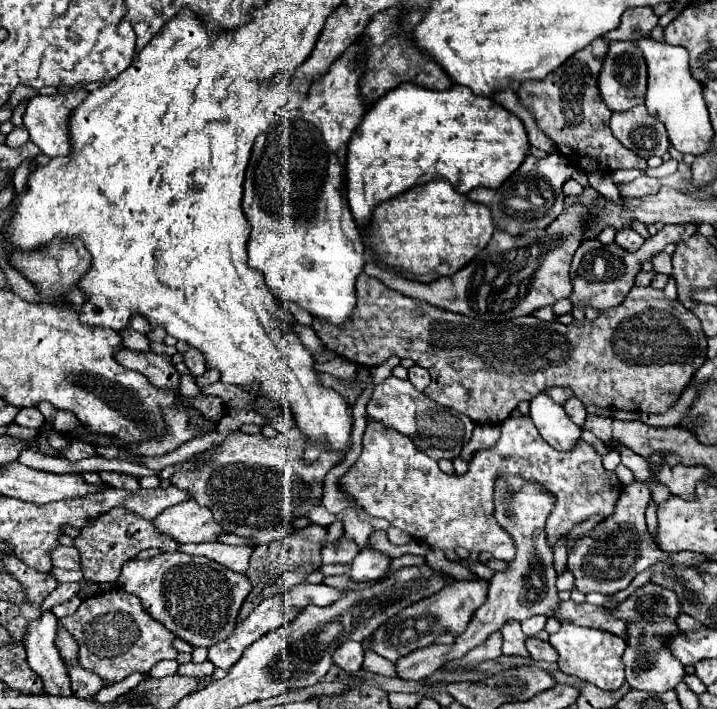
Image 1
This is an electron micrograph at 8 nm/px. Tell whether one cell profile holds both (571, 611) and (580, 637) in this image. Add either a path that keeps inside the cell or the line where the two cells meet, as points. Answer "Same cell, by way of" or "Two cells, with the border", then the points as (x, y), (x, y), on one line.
Two cells, with the border (561, 623), (564, 621), (576, 624), (577, 626), (611, 632), (612, 635), (619, 636), (619, 638), (628, 643)

